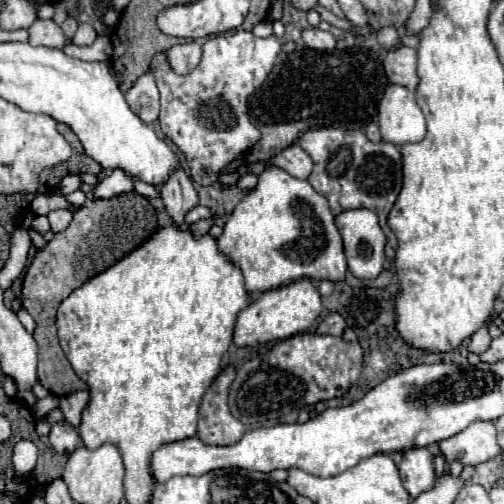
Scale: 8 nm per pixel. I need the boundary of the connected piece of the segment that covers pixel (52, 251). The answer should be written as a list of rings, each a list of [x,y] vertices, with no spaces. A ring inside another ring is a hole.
[[[130,191],[110,199],[86,199],[86,203],[74,211],[70,225],[56,233],[54,239],[36,253],[32,259],[24,283],[22,283],[22,307],[34,317],[36,329],[34,339],[40,347],[40,385],[48,389],[52,395],[62,397],[74,391],[88,389],[88,385],[74,373],[64,351],[60,349],[56,335],[56,309],[58,305],[78,287],[82,287],[88,279],[102,273],[132,249],[142,245],[150,237],[150,217],[152,231],[158,229],[158,219],[154,207],[146,197]]]

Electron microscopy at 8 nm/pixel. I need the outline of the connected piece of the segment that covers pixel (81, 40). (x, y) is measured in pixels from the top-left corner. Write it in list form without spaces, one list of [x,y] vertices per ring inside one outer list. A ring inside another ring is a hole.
[[[80,23],[76,35],[72,37],[72,43],[74,43],[74,45],[92,45],[94,41],[96,41],[96,31],[94,31],[94,27],[88,25],[88,23]]]

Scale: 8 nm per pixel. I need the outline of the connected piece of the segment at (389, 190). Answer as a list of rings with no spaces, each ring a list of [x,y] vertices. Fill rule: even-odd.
[[[322,127],[322,129],[310,129],[302,133],[296,139],[296,145],[300,145],[314,161],[312,175],[308,177],[308,183],[328,199],[330,209],[334,215],[346,209],[370,209],[380,217],[380,227],[388,237],[386,243],[386,257],[388,261],[394,261],[398,239],[388,227],[386,219],[390,209],[394,207],[394,201],[402,189],[402,155],[400,149],[392,143],[380,141],[372,143],[368,137],[364,137],[362,131],[344,131],[334,127]]]

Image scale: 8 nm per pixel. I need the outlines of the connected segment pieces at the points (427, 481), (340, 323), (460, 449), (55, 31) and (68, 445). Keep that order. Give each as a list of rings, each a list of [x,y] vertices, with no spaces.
[[[414,447],[402,451],[402,463],[398,465],[398,469],[404,487],[412,497],[434,485],[434,457],[428,447]]]
[[[338,313],[326,315],[318,325],[318,333],[328,333],[328,335],[342,335],[344,329],[346,329],[346,321]]]
[[[474,421],[470,423],[464,431],[460,431],[458,435],[450,437],[450,439],[444,439],[440,443],[440,451],[446,455],[446,461],[462,461],[464,465],[480,465],[484,461],[490,461],[494,459],[496,455],[500,455],[500,445],[498,445],[498,439],[496,439],[496,425],[492,421]]]
[[[36,19],[30,25],[30,43],[34,47],[44,45],[44,47],[56,47],[56,49],[64,49],[66,45],[70,45],[70,39],[62,33],[62,29],[52,21],[44,21],[44,19]]]
[[[66,421],[52,425],[52,431],[48,437],[50,437],[50,445],[54,447],[56,453],[68,453],[70,455],[80,445],[78,429]]]

